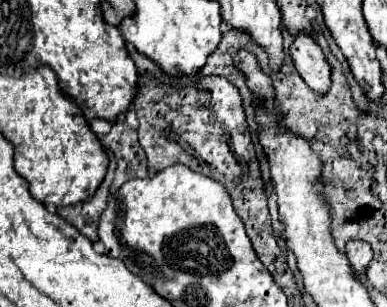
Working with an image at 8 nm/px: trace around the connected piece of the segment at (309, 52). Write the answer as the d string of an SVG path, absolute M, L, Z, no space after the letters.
M298 33L290 47L290 55L302 79L314 91L324 93L330 85L330 65L324 61L324 53L318 43L310 35Z

